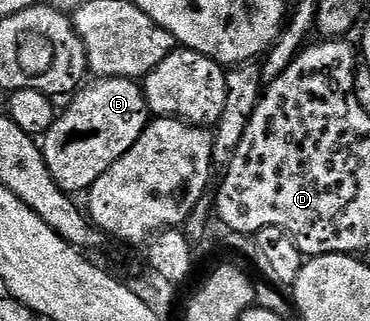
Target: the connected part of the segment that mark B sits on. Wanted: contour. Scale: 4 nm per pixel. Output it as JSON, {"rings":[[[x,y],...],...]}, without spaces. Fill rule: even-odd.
{"rings":[[[98,78],[92,82],[83,85],[69,99],[70,107],[55,117],[40,142],[52,180],[71,196],[89,191],[90,186],[136,144],[152,118],[145,89],[135,79]]]}

